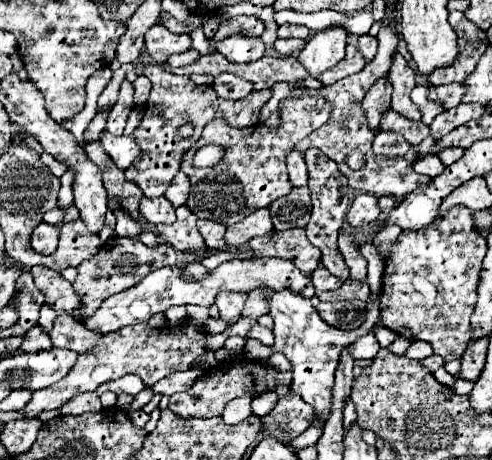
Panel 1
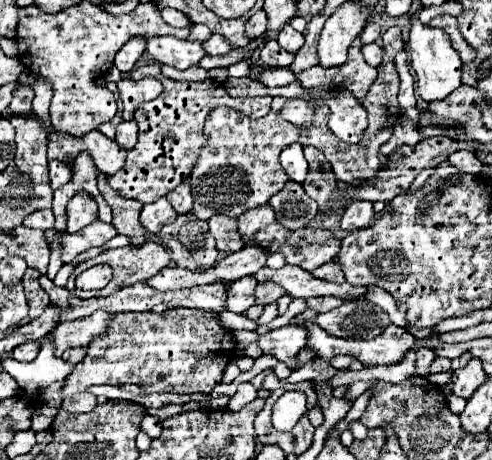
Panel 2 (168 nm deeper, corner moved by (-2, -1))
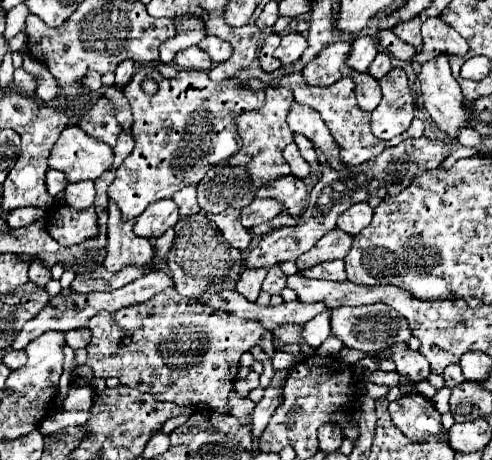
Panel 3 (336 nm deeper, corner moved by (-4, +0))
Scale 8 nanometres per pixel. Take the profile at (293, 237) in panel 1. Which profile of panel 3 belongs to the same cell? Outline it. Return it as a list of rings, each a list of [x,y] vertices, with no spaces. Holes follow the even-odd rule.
[[[332,229],[308,253],[298,257],[296,267],[300,271],[304,271],[304,269],[310,269],[310,267],[324,263],[324,261],[344,259],[348,255],[350,245],[352,245],[352,237],[348,233],[344,233],[342,229]]]

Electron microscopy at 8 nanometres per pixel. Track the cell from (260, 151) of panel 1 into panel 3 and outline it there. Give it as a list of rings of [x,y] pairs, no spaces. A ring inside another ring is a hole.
[[[266,89],[266,103],[258,111],[244,111],[236,117],[234,125],[244,141],[240,151],[230,159],[214,165],[204,179],[198,183],[198,205],[202,213],[222,213],[224,209],[244,209],[250,201],[256,199],[256,191],[266,183],[290,175],[288,163],[282,157],[282,151],[288,143],[294,141],[294,133],[288,129],[286,113],[292,105],[292,93],[288,89]]]

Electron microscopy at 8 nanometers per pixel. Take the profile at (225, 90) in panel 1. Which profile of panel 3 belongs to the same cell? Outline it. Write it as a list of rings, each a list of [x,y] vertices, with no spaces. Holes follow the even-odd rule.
[[[286,73],[286,75],[282,75],[282,77],[270,79],[270,81],[248,79],[248,81],[244,81],[244,83],[246,83],[246,87],[248,87],[250,91],[266,91],[268,87],[286,87],[286,89],[290,89],[290,91],[294,93],[294,99],[296,99],[298,103],[310,105],[312,109],[316,109],[316,111],[322,115],[322,119],[324,119],[324,123],[326,123],[327,127],[330,129],[332,137],[334,137],[336,143],[340,145],[340,149],[342,149],[340,155],[342,155],[342,161],[344,161],[346,165],[360,165],[360,163],[364,163],[364,161],[368,161],[368,159],[380,155],[386,147],[398,145],[400,141],[410,139],[410,137],[422,137],[422,133],[424,133],[424,123],[422,123],[420,119],[412,119],[412,125],[408,127],[406,133],[402,133],[402,135],[398,135],[398,137],[394,137],[394,139],[390,139],[390,141],[376,139],[370,129],[371,114],[362,111],[358,105],[356,105],[354,81],[352,81],[350,77],[344,77],[344,79],[336,81],[336,83],[330,85],[330,87],[310,87],[310,85],[304,83],[304,79],[302,79],[300,73]]]

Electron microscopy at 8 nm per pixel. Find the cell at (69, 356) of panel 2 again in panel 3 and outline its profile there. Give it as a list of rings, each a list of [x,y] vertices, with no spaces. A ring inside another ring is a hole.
[[[74,329],[66,331],[66,343],[76,351],[76,349],[86,349],[90,341],[90,331],[88,329]]]

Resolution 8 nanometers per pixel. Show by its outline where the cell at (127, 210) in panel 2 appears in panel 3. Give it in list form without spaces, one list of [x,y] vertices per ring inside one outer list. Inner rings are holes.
[[[110,199],[108,205],[108,243],[106,243],[106,259],[104,265],[108,271],[120,271],[122,265],[148,265],[152,263],[154,249],[150,239],[134,235],[132,227],[136,219],[124,221],[118,205]]]

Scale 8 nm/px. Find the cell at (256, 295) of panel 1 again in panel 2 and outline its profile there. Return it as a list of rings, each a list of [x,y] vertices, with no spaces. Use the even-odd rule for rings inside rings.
[[[262,282],[262,284],[256,286],[256,302],[258,304],[276,302],[284,294],[286,294],[286,290],[282,290],[282,286],[278,286],[274,282]]]

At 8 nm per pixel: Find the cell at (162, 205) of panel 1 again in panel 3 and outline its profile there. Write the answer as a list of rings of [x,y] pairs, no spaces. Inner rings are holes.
[[[162,199],[148,205],[148,209],[136,219],[134,233],[142,237],[160,237],[166,229],[174,227],[178,219],[178,205],[172,199]]]

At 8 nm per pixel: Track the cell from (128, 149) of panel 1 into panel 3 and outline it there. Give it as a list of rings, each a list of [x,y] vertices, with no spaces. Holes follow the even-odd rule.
[[[68,125],[54,143],[48,165],[66,173],[68,181],[98,179],[104,171],[112,169],[114,151],[104,141],[90,137],[76,125]]]

